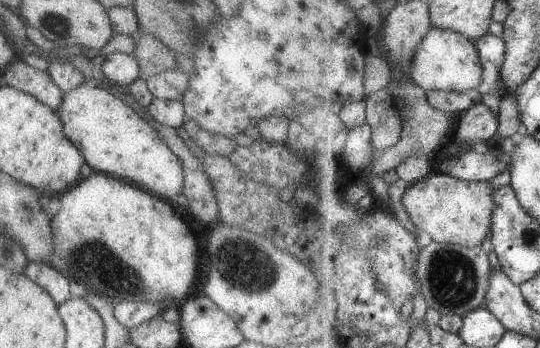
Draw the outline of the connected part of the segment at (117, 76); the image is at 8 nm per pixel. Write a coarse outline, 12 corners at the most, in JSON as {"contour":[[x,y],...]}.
{"contour":[[114,52],[100,70],[113,85],[125,88],[140,77],[131,54]]}

